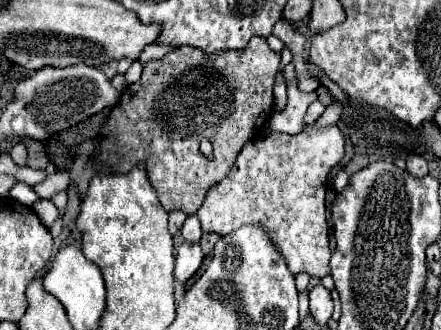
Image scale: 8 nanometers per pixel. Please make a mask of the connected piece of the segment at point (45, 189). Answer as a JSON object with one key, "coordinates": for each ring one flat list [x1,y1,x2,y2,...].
{"coordinates":[[57,171,43,181,42,183,36,184,34,191,38,193,40,199,52,199,52,195,61,191,66,191,70,184,70,175,67,171]]}

